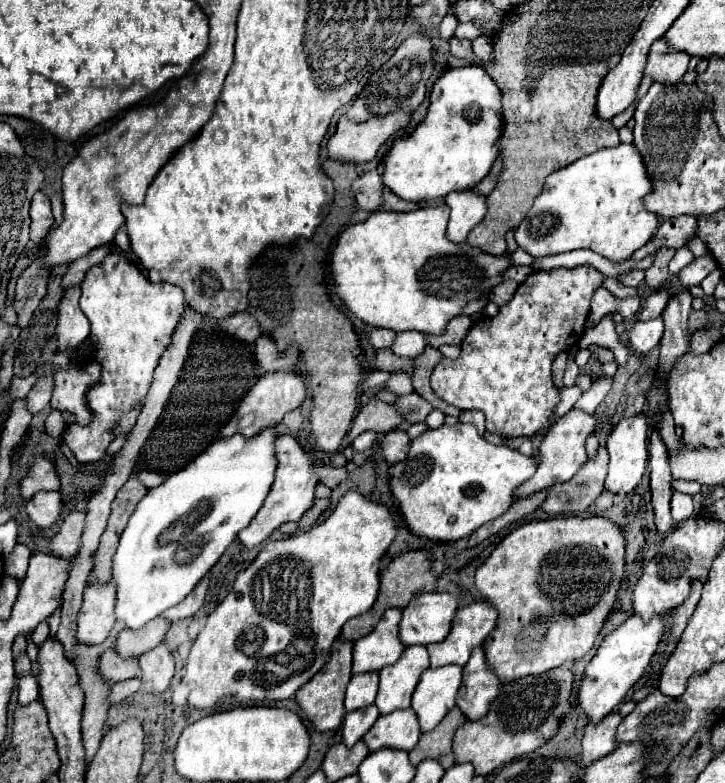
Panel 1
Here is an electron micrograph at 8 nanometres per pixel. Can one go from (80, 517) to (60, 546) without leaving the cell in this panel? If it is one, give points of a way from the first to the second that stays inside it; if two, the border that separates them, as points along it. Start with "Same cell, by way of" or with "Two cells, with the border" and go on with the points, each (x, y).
Same cell, by way of (70, 532)

